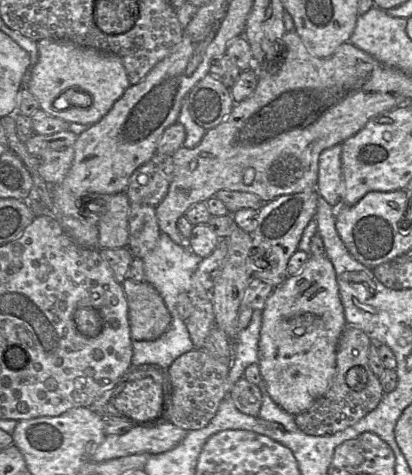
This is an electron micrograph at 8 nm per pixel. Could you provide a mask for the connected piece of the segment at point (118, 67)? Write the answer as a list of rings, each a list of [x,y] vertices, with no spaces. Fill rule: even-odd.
[[[41,39],[37,41],[38,61],[32,71],[28,84],[29,91],[46,114],[67,123],[79,123],[91,126],[99,122],[112,108],[114,103],[130,86],[122,60],[110,53],[83,47],[68,41]],[[69,88],[79,88],[91,96],[88,108],[68,105],[67,110],[56,110],[54,101],[63,106],[62,95]]]

